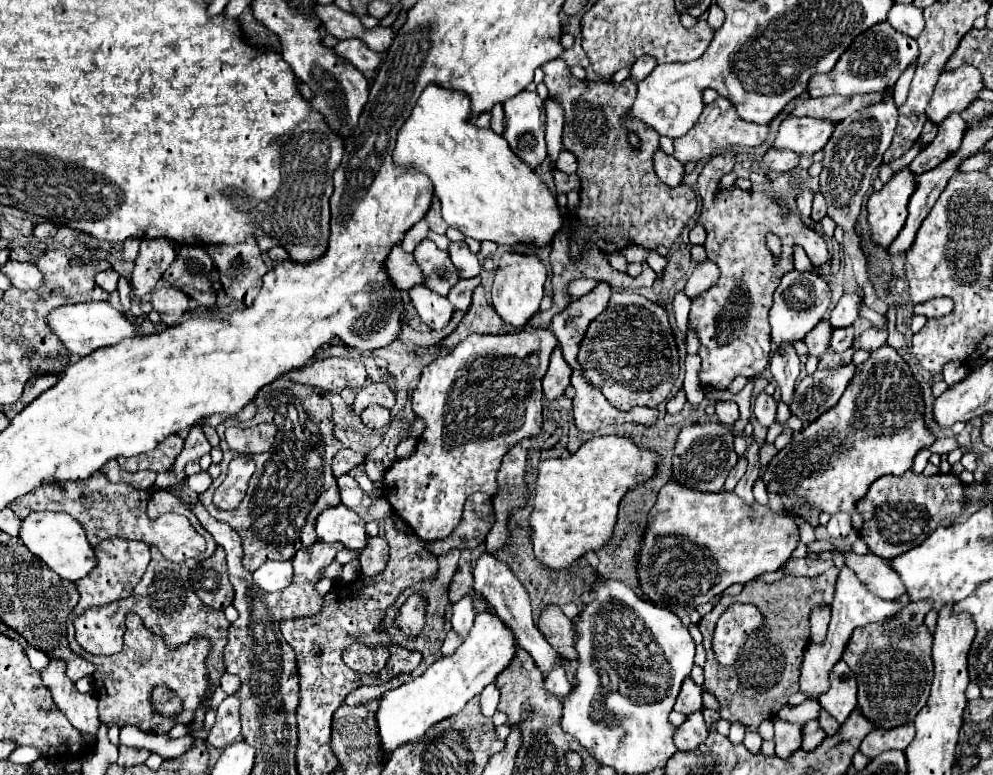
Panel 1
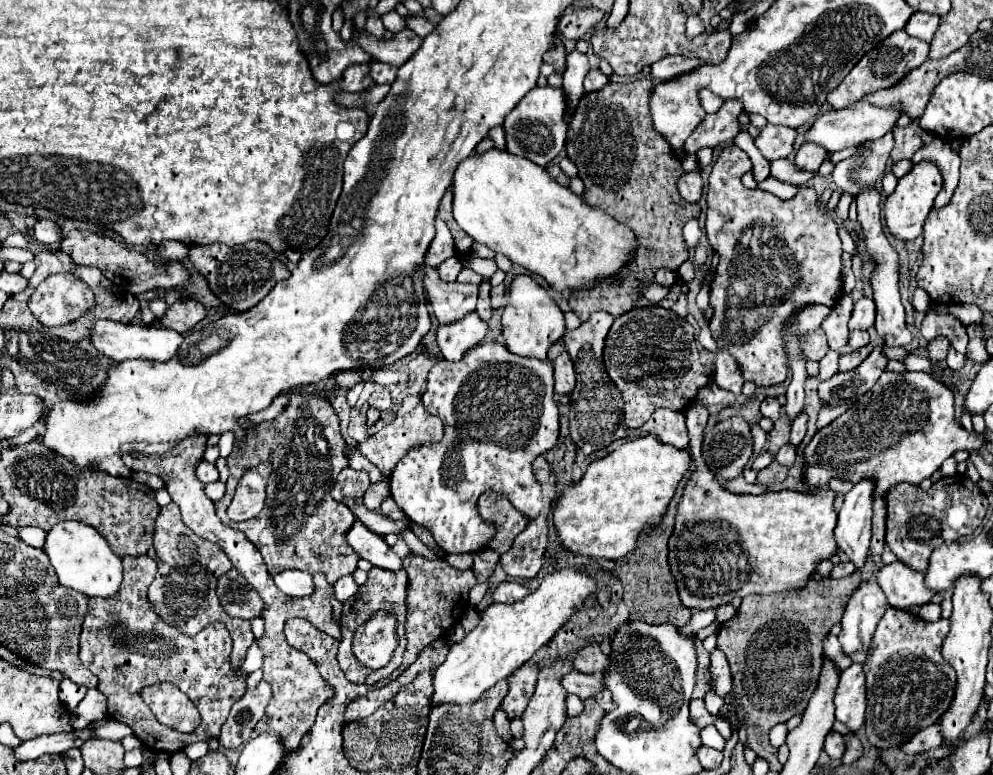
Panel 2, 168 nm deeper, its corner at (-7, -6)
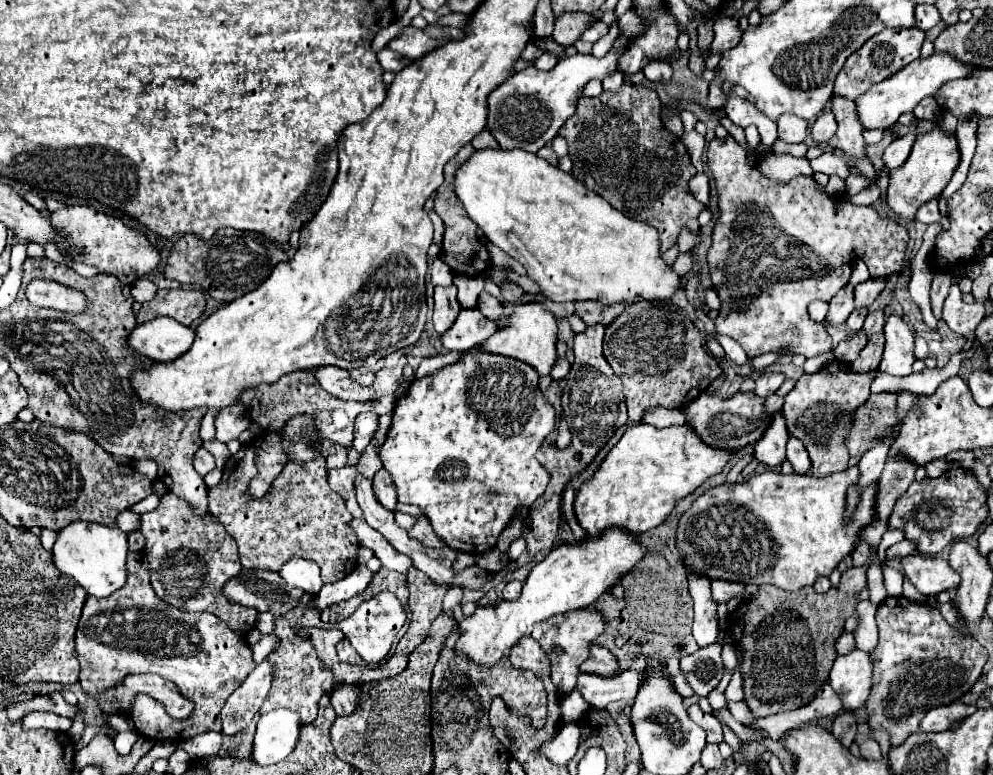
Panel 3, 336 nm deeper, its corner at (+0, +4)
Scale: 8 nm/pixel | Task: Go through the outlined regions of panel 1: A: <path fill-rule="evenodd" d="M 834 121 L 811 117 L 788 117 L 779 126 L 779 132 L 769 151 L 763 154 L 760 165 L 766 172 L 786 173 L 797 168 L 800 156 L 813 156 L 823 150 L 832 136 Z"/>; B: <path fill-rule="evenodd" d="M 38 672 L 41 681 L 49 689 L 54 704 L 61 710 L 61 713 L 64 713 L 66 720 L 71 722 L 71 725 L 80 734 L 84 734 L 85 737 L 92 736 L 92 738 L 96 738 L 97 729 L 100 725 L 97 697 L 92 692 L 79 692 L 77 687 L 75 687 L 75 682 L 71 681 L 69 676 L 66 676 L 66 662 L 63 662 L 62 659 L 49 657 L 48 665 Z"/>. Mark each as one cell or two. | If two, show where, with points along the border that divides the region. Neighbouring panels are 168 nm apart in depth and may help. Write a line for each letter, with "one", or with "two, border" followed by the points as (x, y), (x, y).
A: two, border (771, 148), (791, 149), (799, 156)
B: one

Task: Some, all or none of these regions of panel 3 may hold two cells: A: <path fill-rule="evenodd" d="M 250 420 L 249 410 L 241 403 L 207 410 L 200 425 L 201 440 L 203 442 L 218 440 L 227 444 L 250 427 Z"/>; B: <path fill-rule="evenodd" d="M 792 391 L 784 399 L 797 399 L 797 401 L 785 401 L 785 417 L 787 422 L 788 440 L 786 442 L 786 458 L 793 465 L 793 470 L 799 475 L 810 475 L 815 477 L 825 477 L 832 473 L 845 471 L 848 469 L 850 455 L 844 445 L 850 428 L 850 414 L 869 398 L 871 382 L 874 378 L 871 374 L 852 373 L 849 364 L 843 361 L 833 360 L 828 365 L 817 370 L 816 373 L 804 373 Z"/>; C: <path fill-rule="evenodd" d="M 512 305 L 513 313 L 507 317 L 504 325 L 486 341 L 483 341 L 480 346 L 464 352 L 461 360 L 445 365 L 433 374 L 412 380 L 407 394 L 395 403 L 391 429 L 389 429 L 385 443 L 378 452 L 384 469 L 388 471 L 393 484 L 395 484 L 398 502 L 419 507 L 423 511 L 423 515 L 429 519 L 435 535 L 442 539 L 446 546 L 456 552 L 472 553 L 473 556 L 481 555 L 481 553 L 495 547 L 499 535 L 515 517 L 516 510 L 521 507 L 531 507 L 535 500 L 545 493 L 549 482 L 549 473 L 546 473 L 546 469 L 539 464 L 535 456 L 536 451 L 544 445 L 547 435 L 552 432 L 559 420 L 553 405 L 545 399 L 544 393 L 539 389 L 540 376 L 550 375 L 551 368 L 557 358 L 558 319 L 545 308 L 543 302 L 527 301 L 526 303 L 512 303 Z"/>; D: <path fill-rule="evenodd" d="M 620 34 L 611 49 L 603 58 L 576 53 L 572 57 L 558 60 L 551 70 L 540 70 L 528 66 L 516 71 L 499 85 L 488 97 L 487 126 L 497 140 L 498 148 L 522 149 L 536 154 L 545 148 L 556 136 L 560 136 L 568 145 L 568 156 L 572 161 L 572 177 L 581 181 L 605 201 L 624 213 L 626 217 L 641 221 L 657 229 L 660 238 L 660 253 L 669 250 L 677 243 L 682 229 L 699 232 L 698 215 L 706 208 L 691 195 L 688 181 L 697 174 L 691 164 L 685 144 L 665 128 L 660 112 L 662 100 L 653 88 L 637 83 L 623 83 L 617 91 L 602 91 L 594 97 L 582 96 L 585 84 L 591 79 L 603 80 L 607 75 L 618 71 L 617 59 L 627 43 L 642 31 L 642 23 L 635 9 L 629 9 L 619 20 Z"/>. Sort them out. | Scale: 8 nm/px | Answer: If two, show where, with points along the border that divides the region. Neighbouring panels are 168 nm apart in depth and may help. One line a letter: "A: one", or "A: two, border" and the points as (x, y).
A: two, border (220, 408), (213, 420), (216, 439)
B: two, border (790, 435), (796, 436), (803, 443), (810, 460), (810, 471)
C: two, border (480, 346), (488, 352), (525, 360), (540, 375)
D: two, border (581, 95), (577, 100), (574, 113), (560, 127), (557, 132), (558, 135)

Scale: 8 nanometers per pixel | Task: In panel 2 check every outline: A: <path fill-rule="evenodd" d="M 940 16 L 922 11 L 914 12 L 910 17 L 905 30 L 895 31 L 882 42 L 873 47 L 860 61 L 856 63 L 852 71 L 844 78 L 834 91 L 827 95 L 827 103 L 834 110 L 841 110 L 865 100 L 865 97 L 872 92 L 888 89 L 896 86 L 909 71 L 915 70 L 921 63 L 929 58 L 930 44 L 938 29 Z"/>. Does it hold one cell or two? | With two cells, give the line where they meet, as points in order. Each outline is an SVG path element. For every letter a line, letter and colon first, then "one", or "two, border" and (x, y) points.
A: two, border (904, 30), (912, 36), (928, 42)

